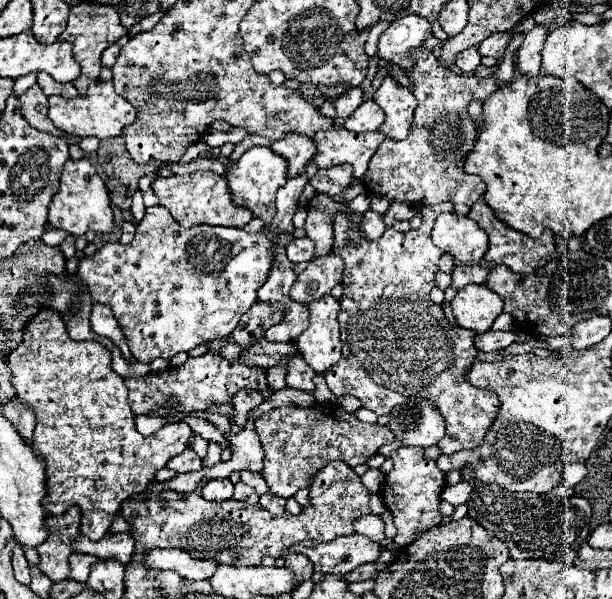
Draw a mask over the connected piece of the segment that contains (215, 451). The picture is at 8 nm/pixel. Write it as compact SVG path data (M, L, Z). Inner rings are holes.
M209 442L209 450L207 456L203 458L203 466L213 466L219 460L221 460L221 446L217 442Z

